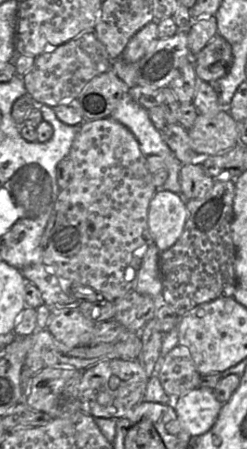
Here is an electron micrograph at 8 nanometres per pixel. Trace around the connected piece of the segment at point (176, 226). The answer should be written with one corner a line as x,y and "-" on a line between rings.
157,191
153,196
148,215
152,239
163,252
180,238
187,218
186,199
172,191

